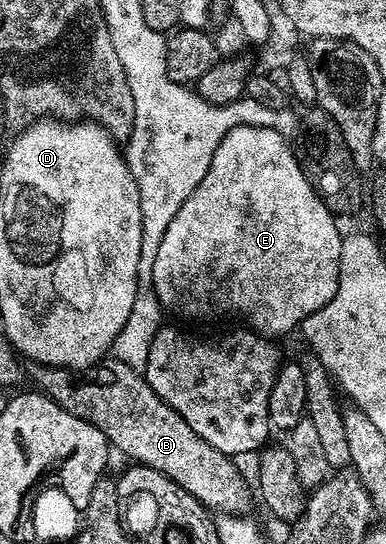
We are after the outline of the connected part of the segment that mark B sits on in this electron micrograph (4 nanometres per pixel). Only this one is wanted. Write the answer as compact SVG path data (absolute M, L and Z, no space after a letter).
M111 358L100 363L88 380L75 380L76 373L70 368L38 362L30 366L29 376L35 379L34 387L69 414L97 426L112 449L120 448L125 455L132 456L135 464L165 473L174 484L192 492L204 506L216 513L250 513L253 488L235 469L236 461L198 436L189 422L169 407L136 369Z

